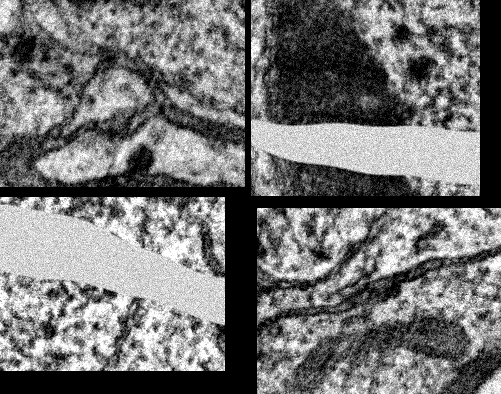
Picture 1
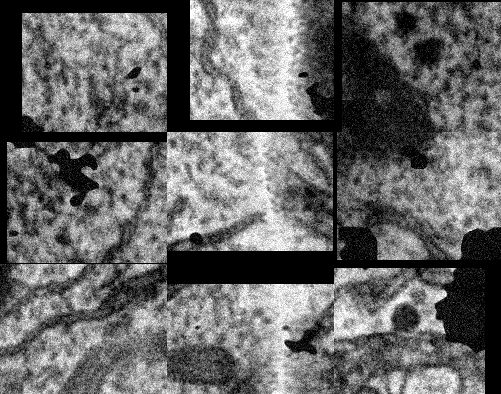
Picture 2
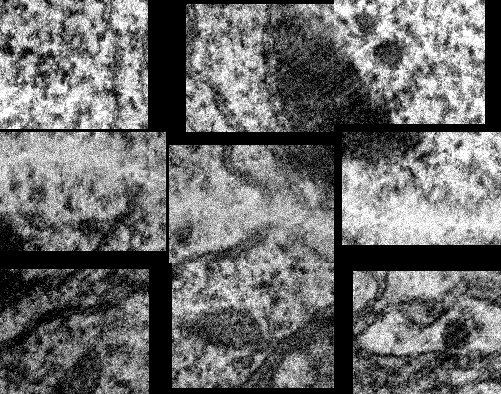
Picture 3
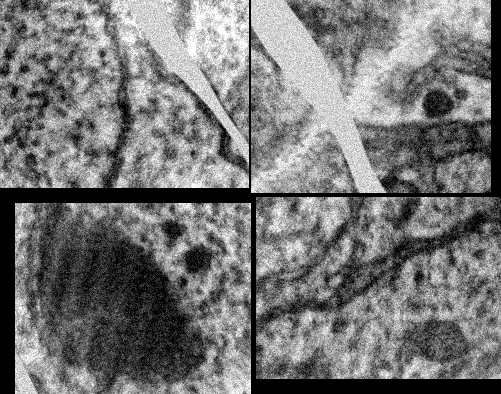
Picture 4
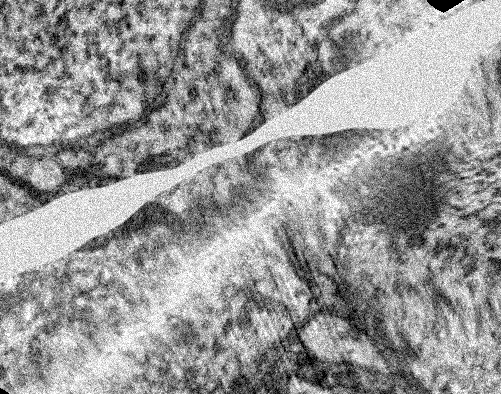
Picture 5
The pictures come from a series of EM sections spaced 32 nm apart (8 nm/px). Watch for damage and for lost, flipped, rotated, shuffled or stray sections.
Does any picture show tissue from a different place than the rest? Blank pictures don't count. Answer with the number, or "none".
none

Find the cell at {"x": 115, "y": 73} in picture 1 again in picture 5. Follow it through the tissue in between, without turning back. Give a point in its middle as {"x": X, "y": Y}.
{"x": 329, "y": 339}

